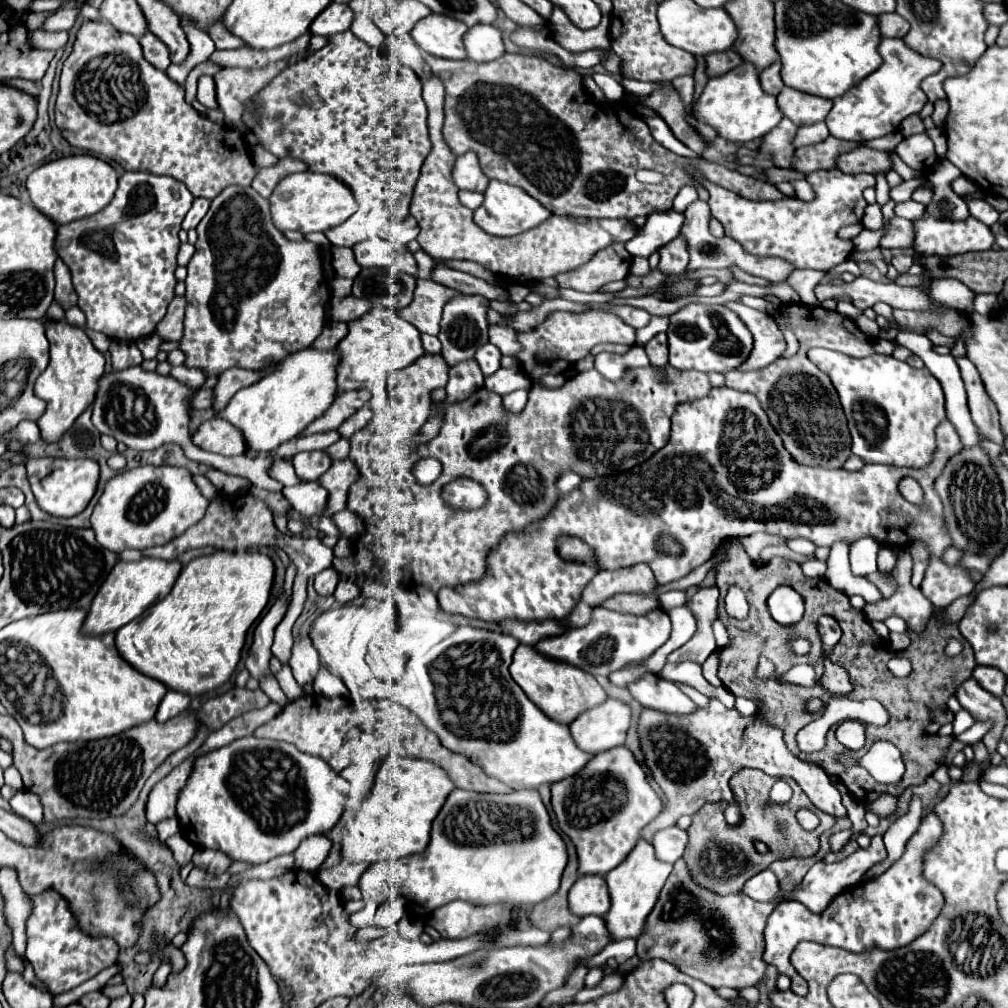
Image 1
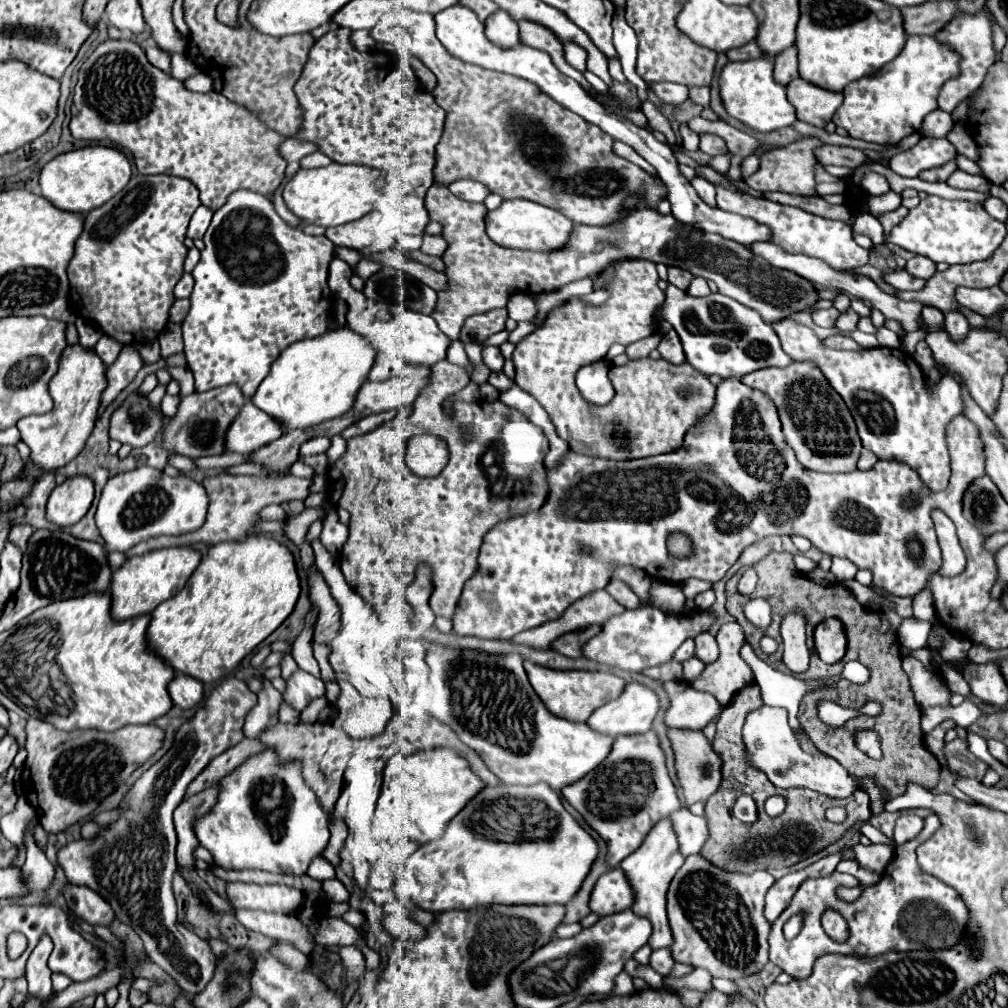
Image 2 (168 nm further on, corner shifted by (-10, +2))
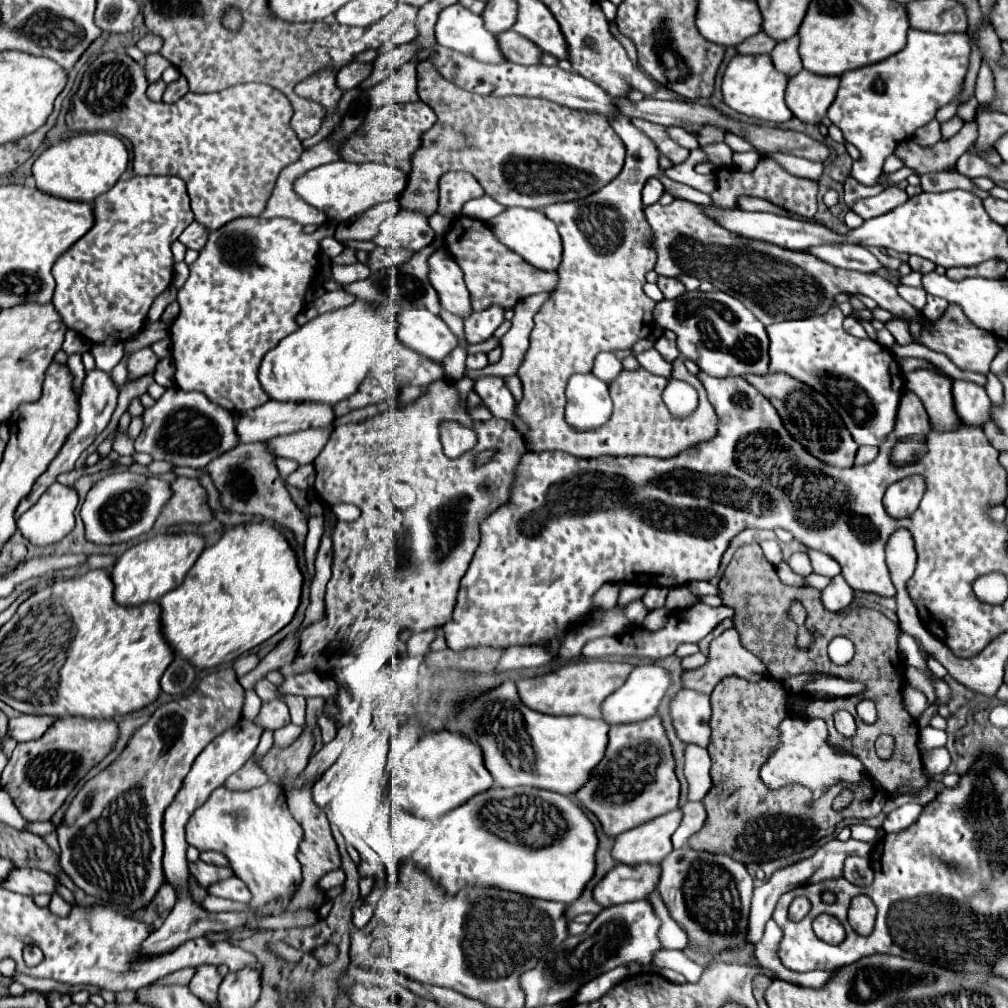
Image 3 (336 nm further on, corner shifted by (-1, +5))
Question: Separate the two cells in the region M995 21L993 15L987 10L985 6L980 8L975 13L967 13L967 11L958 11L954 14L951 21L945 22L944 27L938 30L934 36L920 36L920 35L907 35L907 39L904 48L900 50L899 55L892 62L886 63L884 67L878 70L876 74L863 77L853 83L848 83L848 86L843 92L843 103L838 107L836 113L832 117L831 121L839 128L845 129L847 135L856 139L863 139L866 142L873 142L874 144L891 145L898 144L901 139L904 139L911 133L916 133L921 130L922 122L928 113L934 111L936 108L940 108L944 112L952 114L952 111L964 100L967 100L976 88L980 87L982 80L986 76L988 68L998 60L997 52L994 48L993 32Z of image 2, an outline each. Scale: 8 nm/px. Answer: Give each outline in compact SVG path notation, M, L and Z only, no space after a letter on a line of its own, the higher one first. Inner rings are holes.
M985 6L975 13L958 11L951 21L945 22L944 27L934 34L933 38L940 44L952 49L960 56L959 74L943 83L937 99L938 108L952 114L952 111L964 100L967 100L976 88L980 87L988 68L998 60L994 48L993 32L995 21L993 15Z
M907 35L904 48L892 62L886 63L876 74L848 83L843 92L843 103L831 121L838 128L845 129L850 137L887 146L898 144L911 133L919 132L926 115L938 108L941 87L959 74L959 60L960 56L955 51L940 44L933 36Z

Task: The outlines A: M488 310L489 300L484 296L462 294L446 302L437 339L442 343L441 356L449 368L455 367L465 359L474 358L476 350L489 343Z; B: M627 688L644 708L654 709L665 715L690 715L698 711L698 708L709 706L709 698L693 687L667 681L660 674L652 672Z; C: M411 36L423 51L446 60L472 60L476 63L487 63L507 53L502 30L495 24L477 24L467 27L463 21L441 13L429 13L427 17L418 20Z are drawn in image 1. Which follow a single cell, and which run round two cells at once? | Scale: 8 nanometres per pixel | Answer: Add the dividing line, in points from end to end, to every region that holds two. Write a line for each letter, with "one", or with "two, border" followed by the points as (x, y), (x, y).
A: one
B: two, border (675, 682), (686, 694), (698, 707)
C: two, border (469, 27), (462, 37), (467, 59)

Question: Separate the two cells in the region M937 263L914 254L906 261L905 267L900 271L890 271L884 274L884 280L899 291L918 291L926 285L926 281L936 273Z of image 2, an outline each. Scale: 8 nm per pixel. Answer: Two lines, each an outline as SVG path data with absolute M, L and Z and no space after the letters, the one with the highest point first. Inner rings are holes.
M914 254L911 259L906 261L905 267L903 267L910 275L916 278L928 280L934 273L936 273L937 263L928 259L928 257L923 257Z
M904 268L900 271L890 271L884 274L884 280L894 286L899 291L918 291L926 285L925 279L920 279L910 275Z

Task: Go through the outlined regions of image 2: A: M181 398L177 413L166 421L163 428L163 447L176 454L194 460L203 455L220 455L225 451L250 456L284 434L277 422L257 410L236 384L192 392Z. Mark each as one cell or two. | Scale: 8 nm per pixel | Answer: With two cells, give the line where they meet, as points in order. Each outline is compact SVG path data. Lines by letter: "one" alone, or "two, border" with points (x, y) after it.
A: two, border (247, 400), (224, 432), (223, 447), (225, 450)

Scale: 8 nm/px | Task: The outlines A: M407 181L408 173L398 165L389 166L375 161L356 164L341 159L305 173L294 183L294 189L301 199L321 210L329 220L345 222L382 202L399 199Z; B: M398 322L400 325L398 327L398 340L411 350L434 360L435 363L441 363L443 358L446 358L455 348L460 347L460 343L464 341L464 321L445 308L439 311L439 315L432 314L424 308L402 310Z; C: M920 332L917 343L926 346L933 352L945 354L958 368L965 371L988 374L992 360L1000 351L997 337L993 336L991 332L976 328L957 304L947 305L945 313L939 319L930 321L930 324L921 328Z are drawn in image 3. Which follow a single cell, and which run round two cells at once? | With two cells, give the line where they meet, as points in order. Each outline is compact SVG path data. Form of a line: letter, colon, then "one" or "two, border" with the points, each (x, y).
A: one
B: two, border (438, 316), (449, 328), (461, 341)
C: one

